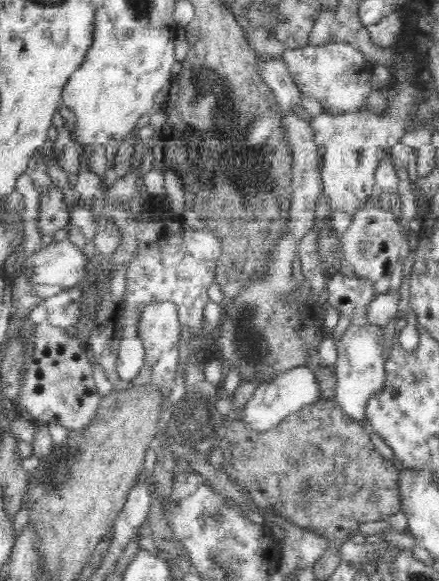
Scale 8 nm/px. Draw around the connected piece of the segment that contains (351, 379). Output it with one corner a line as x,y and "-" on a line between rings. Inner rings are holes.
375,324
351,325
348,327
337,342
338,358
334,366
336,375
336,396
334,400
341,406
341,409
369,431
368,435
375,449
384,459
396,461
393,450
386,444
384,439
370,428
366,420
366,404
374,393
377,393
386,380
385,361
383,360
384,335
382,326

